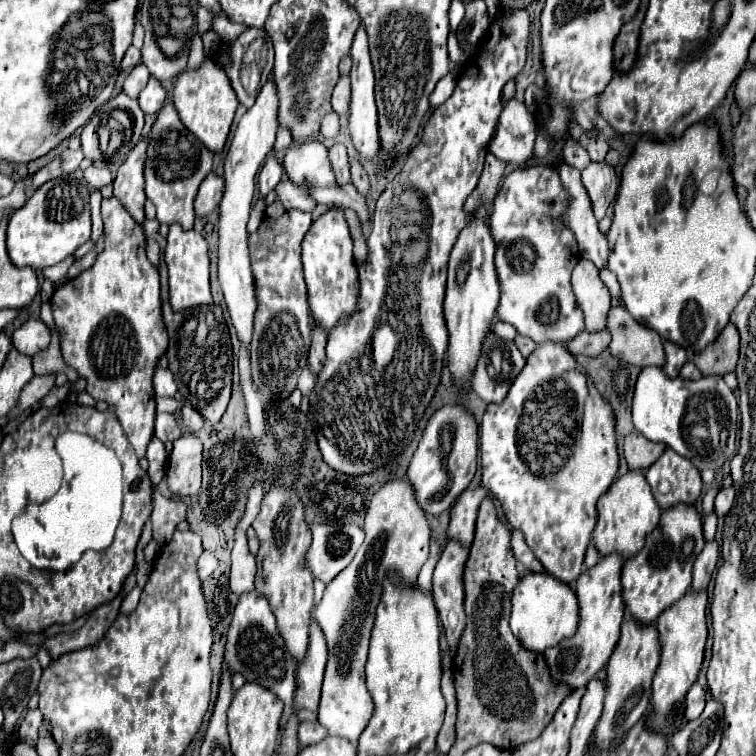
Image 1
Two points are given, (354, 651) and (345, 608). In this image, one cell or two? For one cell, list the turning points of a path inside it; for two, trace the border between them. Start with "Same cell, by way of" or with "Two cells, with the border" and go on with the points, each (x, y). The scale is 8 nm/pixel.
Same cell, by way of (347, 635)

